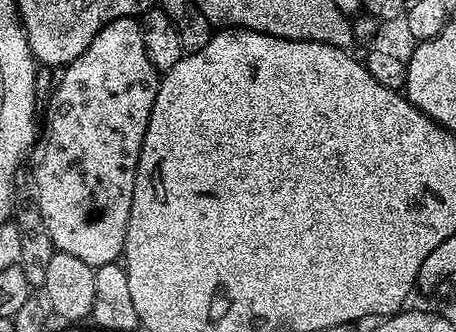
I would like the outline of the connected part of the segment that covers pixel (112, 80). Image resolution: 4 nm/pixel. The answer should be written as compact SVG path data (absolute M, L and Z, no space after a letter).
M116 18L110 24L106 24L98 32L98 36L94 36L94 40L90 40L90 48L86 48L86 52L82 52L82 56L78 56L73 62L63 67L61 74L64 75L61 76L60 83L57 84L56 91L53 92L52 99L48 102L48 111L44 114L44 122L42 118L42 133L35 143L34 153L30 158L30 162L36 165L32 170L32 182L36 185L34 201L42 212L42 220L46 220L46 228L50 228L50 240L54 240L59 253L78 256L78 260L86 260L86 264L90 264L93 268L105 266L116 262L124 253L124 241L130 220L130 204L134 200L134 180L142 152L142 140L146 136L146 128L150 124L150 112L154 108L154 100L158 96L161 75L154 68L154 64L150 64L150 56L146 56L142 28L136 18Z

